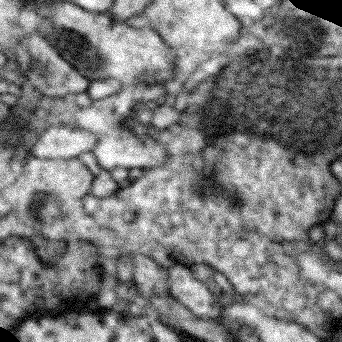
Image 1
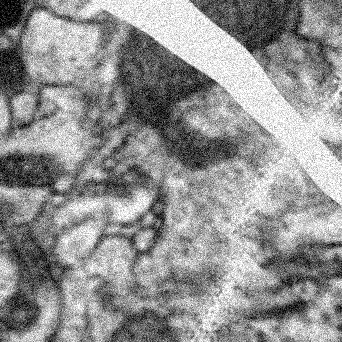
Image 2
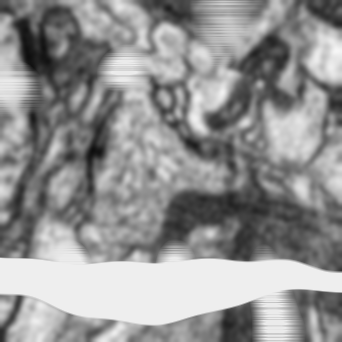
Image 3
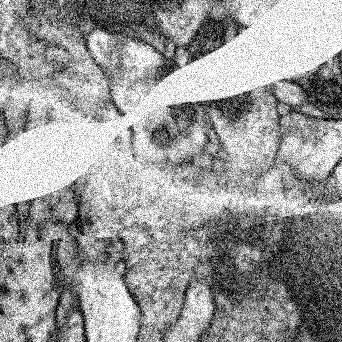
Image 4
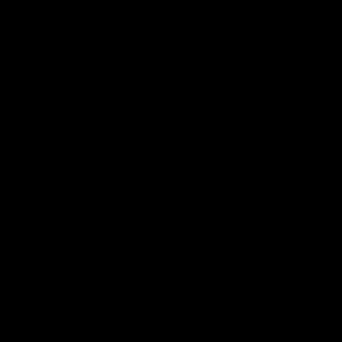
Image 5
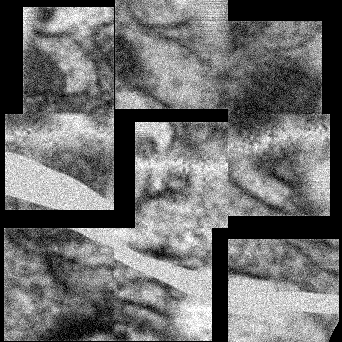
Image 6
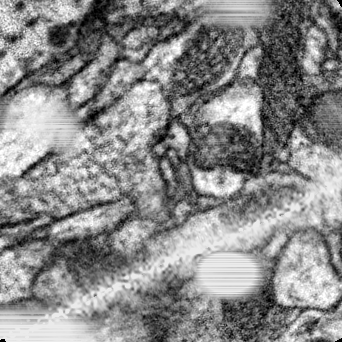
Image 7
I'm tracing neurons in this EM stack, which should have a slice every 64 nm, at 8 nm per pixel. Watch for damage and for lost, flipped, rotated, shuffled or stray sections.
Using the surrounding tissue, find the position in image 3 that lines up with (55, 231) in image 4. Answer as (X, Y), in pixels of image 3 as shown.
(65, 169)

